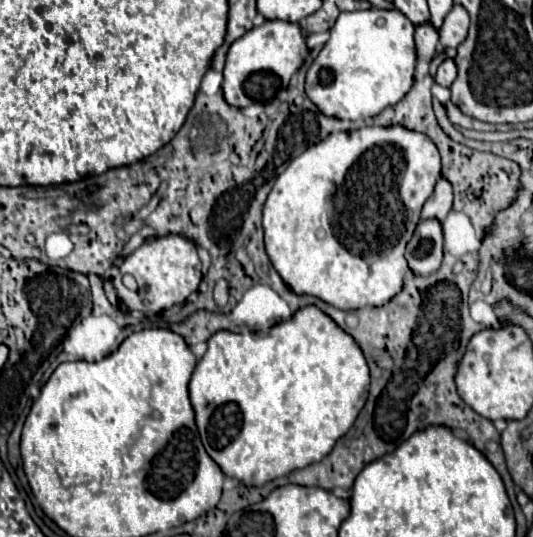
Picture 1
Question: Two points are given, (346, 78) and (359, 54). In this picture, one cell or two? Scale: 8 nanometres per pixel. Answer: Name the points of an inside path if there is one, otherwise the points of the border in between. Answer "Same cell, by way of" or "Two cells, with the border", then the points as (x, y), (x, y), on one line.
Same cell, by way of (352, 65)

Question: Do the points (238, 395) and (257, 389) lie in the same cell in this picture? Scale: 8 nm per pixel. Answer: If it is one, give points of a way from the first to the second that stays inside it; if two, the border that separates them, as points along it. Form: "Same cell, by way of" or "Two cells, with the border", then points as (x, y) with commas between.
Same cell, by way of (247, 392)

